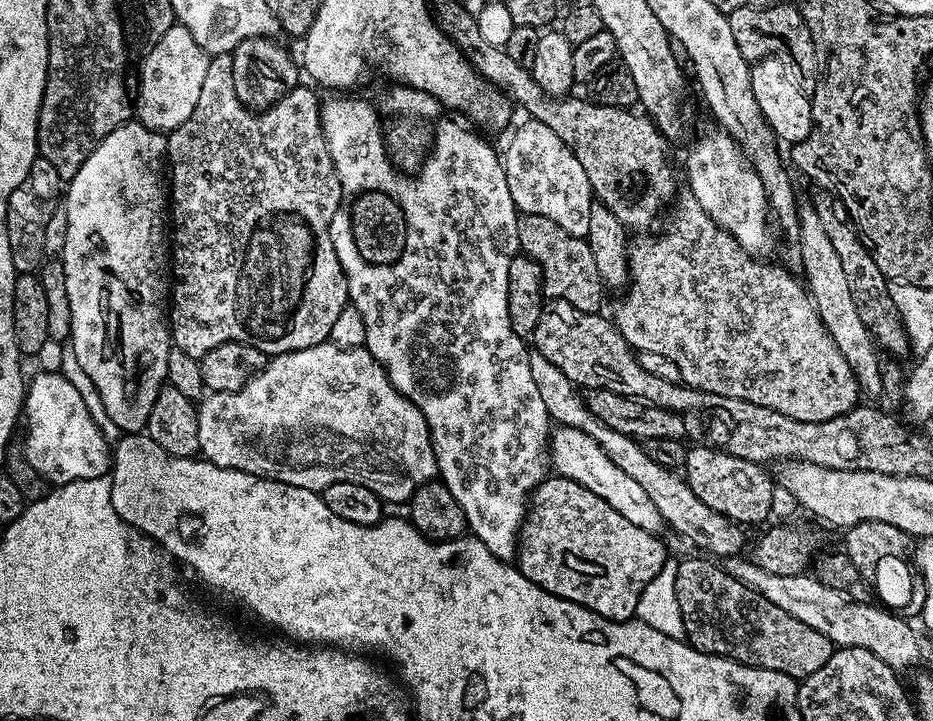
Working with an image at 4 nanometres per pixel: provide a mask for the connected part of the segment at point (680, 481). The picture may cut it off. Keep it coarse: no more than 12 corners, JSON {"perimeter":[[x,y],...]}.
{"perimeter":[[535,348],[530,376],[549,419],[589,434],[644,489],[665,525],[714,558],[743,552],[745,529],[718,514],[643,445],[590,413]]}

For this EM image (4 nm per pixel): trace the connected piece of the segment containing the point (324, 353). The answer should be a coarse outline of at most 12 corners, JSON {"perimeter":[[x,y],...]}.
{"perimeter":[[367,348],[284,352],[199,401],[199,455],[389,505],[437,479]]}

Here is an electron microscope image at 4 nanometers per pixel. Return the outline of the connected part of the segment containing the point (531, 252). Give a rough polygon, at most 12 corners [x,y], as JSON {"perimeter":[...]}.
{"perimeter":[[521,215],[519,251],[542,270],[545,297],[599,313],[587,239]]}

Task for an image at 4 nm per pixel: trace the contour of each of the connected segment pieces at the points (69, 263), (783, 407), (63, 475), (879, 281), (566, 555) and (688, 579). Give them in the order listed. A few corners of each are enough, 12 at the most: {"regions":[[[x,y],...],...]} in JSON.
{"regions":[[[167,137],[67,181],[70,346],[124,434],[168,378]],[[690,194],[614,323],[798,422],[861,403],[816,303]],[[60,372],[27,381],[24,453],[52,486],[105,475],[110,440]],[[816,191],[818,214],[842,262],[866,330],[889,357],[910,345],[890,282],[840,197]],[[585,486],[532,491],[514,560],[542,590],[631,620],[660,539]],[[681,559],[687,643],[797,678],[831,640],[738,582]]]}

